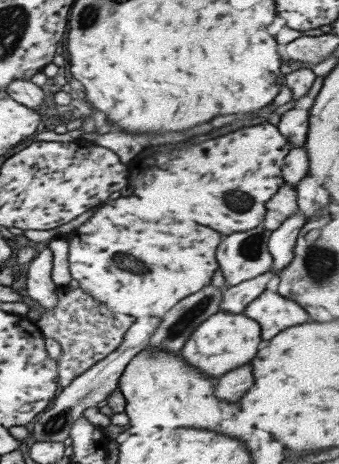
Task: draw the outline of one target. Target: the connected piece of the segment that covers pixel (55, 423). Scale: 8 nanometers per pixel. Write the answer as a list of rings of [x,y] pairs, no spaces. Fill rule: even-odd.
[[[161,317],[135,320],[135,323],[129,329],[129,333],[125,332],[125,341],[122,341],[122,344],[113,353],[110,353],[105,359],[75,378],[69,386],[59,393],[59,397],[55,397],[53,407],[48,407],[38,415],[39,419],[33,425],[31,439],[36,442],[56,441],[66,443],[69,440],[71,426],[83,415],[83,411],[107,400],[115,392],[129,361],[141,350],[148,347],[150,337],[160,323]]]

